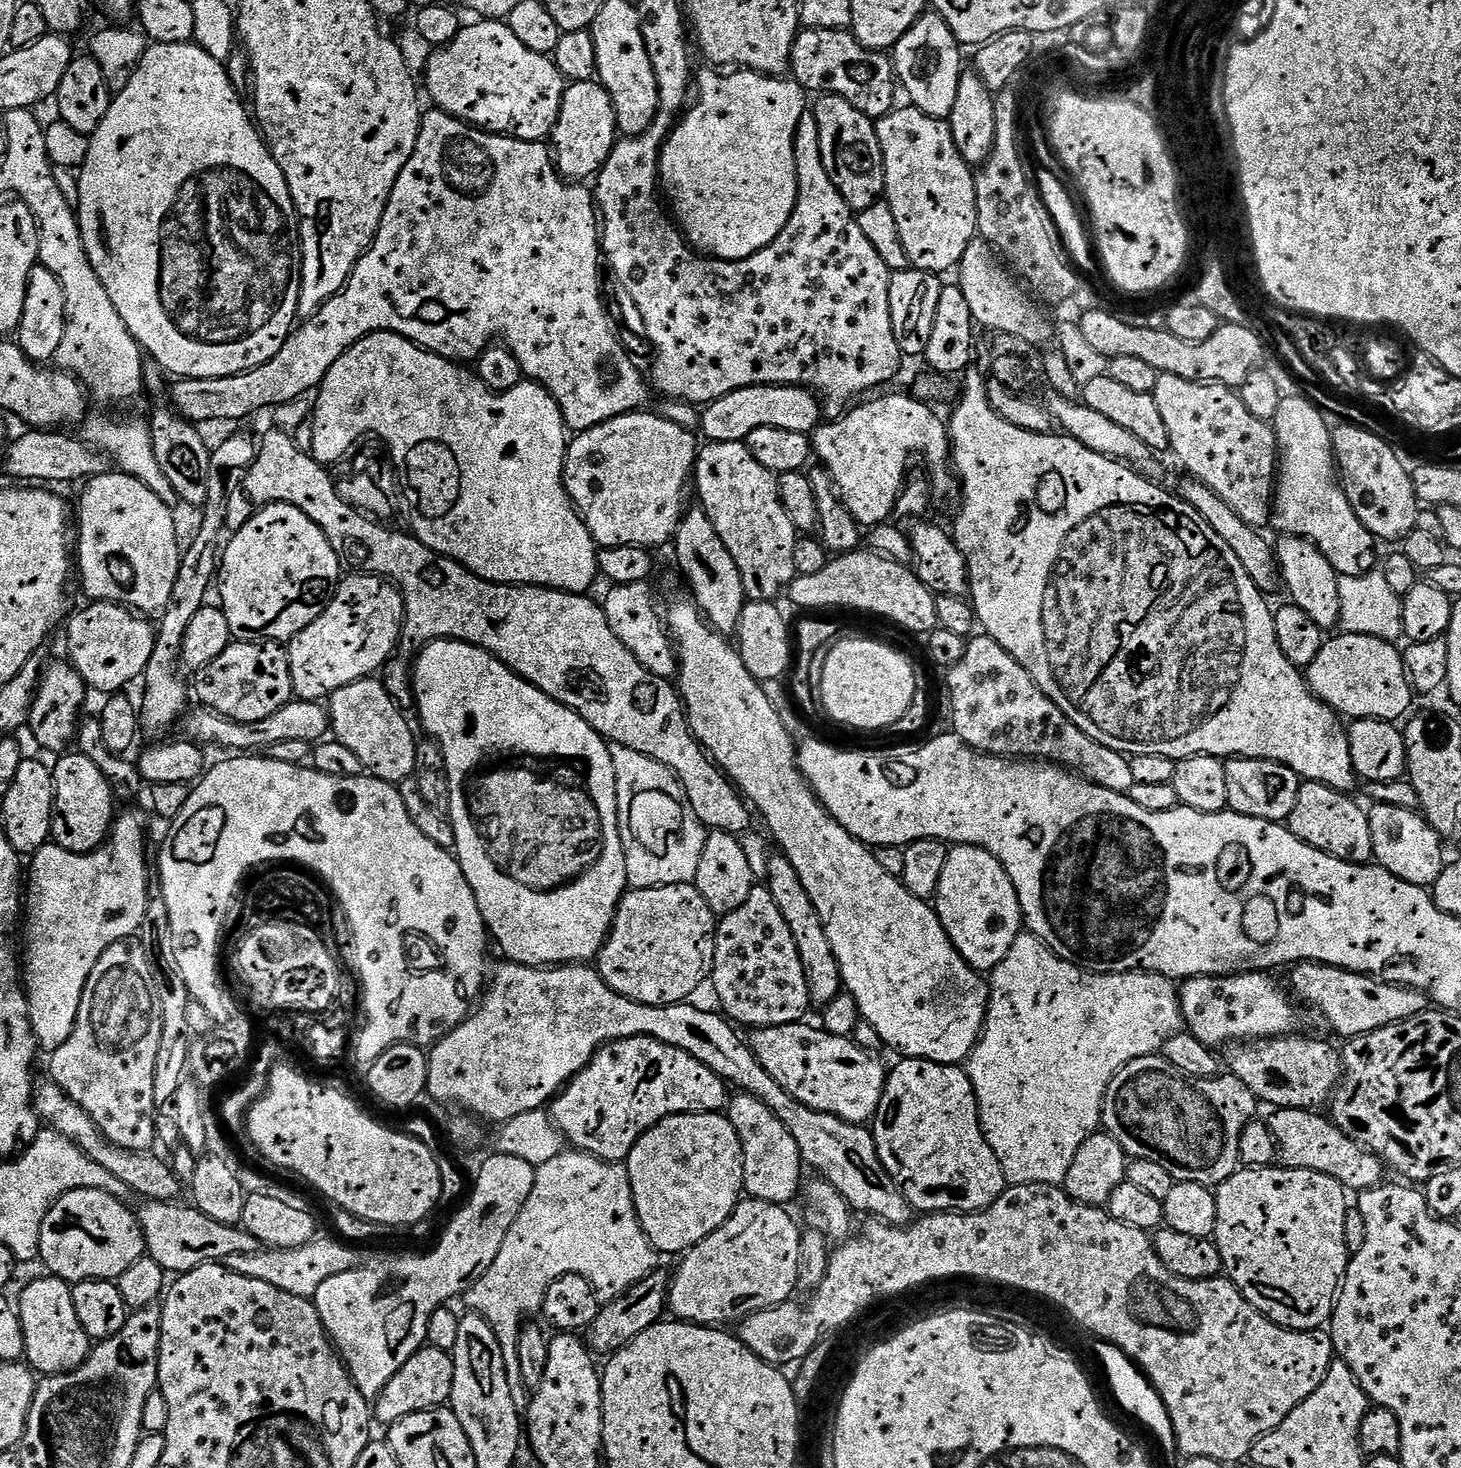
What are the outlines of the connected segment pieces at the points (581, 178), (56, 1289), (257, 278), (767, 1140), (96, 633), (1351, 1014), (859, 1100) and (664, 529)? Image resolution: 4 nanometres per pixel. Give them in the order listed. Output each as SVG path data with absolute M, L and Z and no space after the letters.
M596 80L569 83L564 90L558 122L550 137L556 171L572 182L584 182L595 177L606 162L618 139L614 102Z
M51 1274L43 1275L25 1286L20 1292L20 1304L18 1300L24 1335L23 1359L33 1373L41 1377L61 1376L78 1370L78 1366L86 1362L94 1344L89 1340L86 1330L82 1330L82 1322L78 1322L72 1301L72 1284Z
M194 42L186 44L153 43L144 51L143 58L138 62L138 66L134 70L134 78L130 78L130 82L126 82L126 90L122 90L113 95L112 105L106 110L106 118L102 118L98 130L92 133L90 137L88 157L86 158L83 168L79 169L78 172L78 176L80 176L78 219L80 222L80 233L84 239L84 245L86 246L86 254L90 258L90 266L94 266L94 270L98 274L102 286L106 286L106 294L110 294L110 302L114 302L114 310L118 310L118 314L122 314L122 322L126 322L130 334L139 342L141 349L143 349L151 359L153 356L153 358L157 360L155 363L159 365L165 373L173 372L173 377L176 378L183 378L186 380L190 378L226 378L227 376L254 370L258 366L262 366L275 358L278 354L278 350L282 350L282 346L287 342L288 337L292 335L294 325L298 320L296 307L298 306L298 298L300 297L300 234L298 231L296 207L294 206L292 195L288 189L288 183L282 174L282 170L278 166L278 162L274 162L271 150L269 150L267 144L265 144L263 136L260 135L260 129L254 123L253 117L250 115L246 104L246 109L244 109L244 104L240 101L240 96L241 93L232 85L232 80L228 76L227 67L225 67L221 61L210 58L210 54L206 54L206 50L202 50Z
M747 1094L733 1095L729 1099L726 1115L742 1142L744 1192L753 1200L761 1200L762 1202L770 1202L771 1204L779 1204L781 1206L791 1205L791 1200L795 1196L797 1199L801 1195L802 1180L800 1184L800 1175L806 1172L806 1165L800 1158L798 1142L794 1142L790 1130L786 1130L786 1126L782 1126L782 1122L776 1117L774 1110L770 1110L770 1106L766 1106L758 1098Z
M92 602L87 606L67 617L67 659L91 691L93 688L103 694L119 693L131 680L139 681L143 677L150 654L156 649L156 628L148 625L143 615L123 604Z
M1301 962L1291 972L1291 991L1310 1007L1317 1008L1324 1015L1325 1022L1343 1038L1361 1036L1397 1024L1430 1008L1429 997L1421 989L1405 988L1403 984L1386 984L1363 972L1348 972L1345 968L1332 968L1329 964L1315 962Z
M801 1022L755 1029L750 1036L750 1047L758 1062L766 1066L770 1078L774 1078L774 1082L778 1082L778 1086L782 1086L786 1094L810 1106L810 1110L818 1110L822 1114L834 1114L851 1124L867 1125L875 1116L884 1093L886 1064L884 1068L879 1055L865 1052L856 1045L855 1040L847 1036L835 1036L824 1031L823 1027L811 1028L808 1022Z
M637 410L635 412L627 412L624 416L618 418L610 418L606 422L602 422L598 426L594 426L585 432L577 432L571 437L568 453L564 459L564 485L568 491L568 496L572 503L576 506L576 511L580 513L584 524L590 530L590 534L596 539L597 545L601 549L617 548L618 546L638 546L639 548L647 548L656 550L659 544L664 544L673 539L676 534L676 527L680 525L680 518L686 511L686 503L684 504L684 487L689 487L690 481L694 476L696 466L696 454L698 451L698 443L696 444L697 433L688 431L682 426L666 418L656 417L649 410Z

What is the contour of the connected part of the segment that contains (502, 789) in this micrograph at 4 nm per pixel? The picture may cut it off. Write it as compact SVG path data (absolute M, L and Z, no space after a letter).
M434 640L419 649L410 676L414 693L414 708L420 711L420 724L427 735L439 744L446 758L446 774L450 774L450 817L456 835L454 855L460 861L462 874L470 882L470 890L478 902L478 910L488 927L489 937L505 952L513 964L559 966L577 962L592 962L599 957L620 905L620 899L629 891L626 874L626 854L620 837L616 771L609 741L599 736L573 708L559 704L530 682L511 672L498 658L486 650L462 640Z

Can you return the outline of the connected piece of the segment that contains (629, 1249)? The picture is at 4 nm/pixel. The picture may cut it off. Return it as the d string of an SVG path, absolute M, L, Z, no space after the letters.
M563 1150L537 1167L534 1190L530 1190L526 1206L522 1206L518 1218L514 1218L514 1226L510 1226L510 1234L506 1234L506 1242L502 1242L494 1266L490 1266L490 1270L486 1270L486 1274L482 1274L482 1278L475 1281L462 1297L463 1303L468 1303L472 1307L469 1309L489 1324L494 1330L494 1338L498 1338L498 1346L502 1346L502 1362L506 1362L510 1398L514 1398L514 1406L520 1413L527 1413L530 1399L530 1389L522 1382L522 1370L518 1370L520 1329L529 1318L535 1317L532 1315L540 1312L550 1282L566 1274L578 1274L590 1282L601 1305L605 1305L657 1271L656 1259L656 1247L646 1238L640 1225L628 1170L623 1163L599 1160L597 1156L579 1150Z

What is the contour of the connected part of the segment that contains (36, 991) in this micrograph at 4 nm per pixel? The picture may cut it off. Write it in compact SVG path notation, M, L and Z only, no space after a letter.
M124 812L115 817L112 821L112 827L108 833L108 839L104 841L100 847L95 848L92 852L68 852L65 848L61 848L55 842L49 842L43 848L38 849L31 857L32 869L26 872L26 912L32 917L28 920L28 925L24 928L24 948L22 944L22 987L24 994L28 998L28 1013L30 1014L30 1022L32 1029L36 1035L36 1043L41 1049L46 1050L45 1053L51 1054L56 1051L58 1046L62 1046L62 1042L66 1042L66 1038L70 1038L74 1022L78 1018L78 1006L82 1002L82 994L86 982L90 978L90 974L94 970L94 966L98 962L98 958L102 958L102 954L110 946L114 946L114 942L119 940L127 940L135 937L140 931L140 923L146 914L146 906L150 899L150 891L148 892L148 860L144 857L144 835L148 832L148 820L140 812Z

